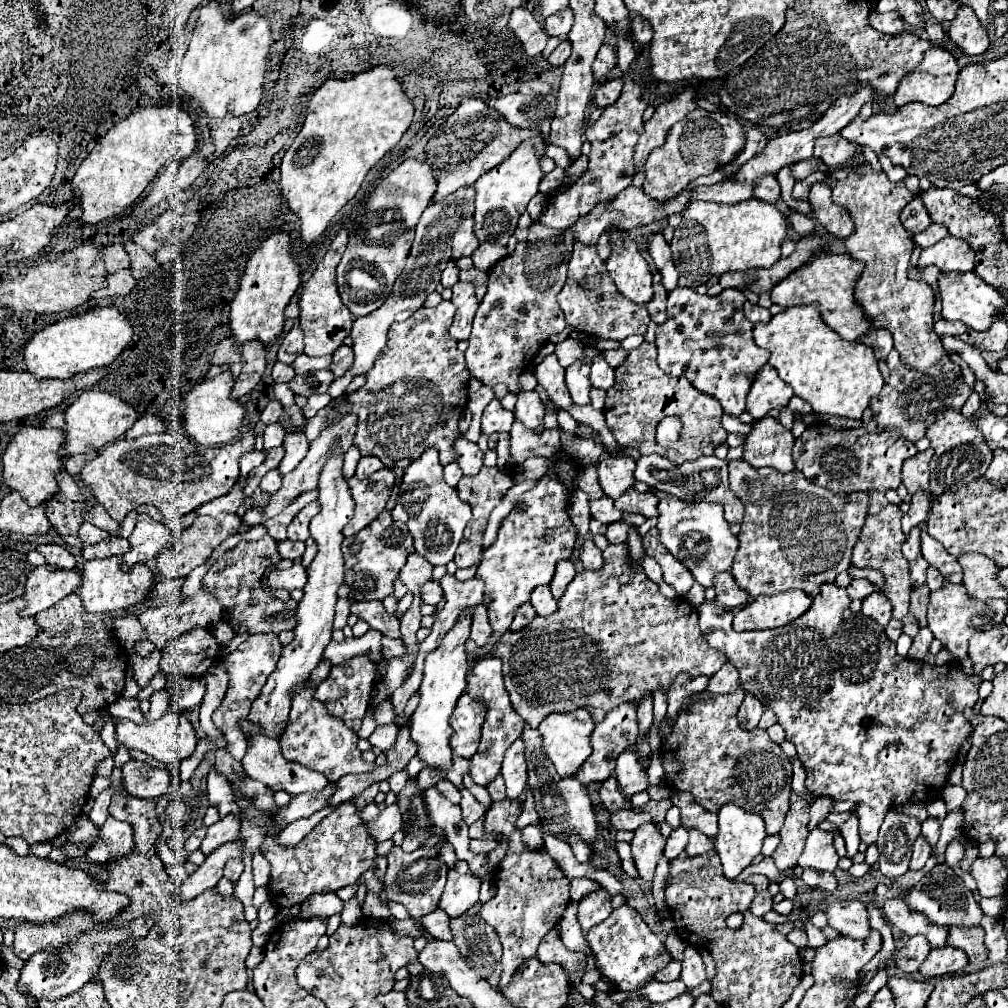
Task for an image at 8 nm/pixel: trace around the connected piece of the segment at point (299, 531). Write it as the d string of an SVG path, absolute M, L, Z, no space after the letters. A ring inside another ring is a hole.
M311 502L309 506L305 506L297 516L295 520L289 524L287 528L287 538L289 540L307 540L309 538L309 522L311 518L319 512L319 502Z

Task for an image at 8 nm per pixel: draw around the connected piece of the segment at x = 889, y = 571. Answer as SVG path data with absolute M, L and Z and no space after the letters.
M869 492L873 506L869 508L869 518L865 522L865 528L861 530L861 536L853 548L853 566L857 568L875 568L883 572L885 576L885 590L883 594L893 604L893 618L901 620L909 610L909 594L913 590L909 580L909 564L905 562L901 554L901 544L905 542L905 534L901 532L901 518L903 512L899 506L891 504L885 494L881 492Z

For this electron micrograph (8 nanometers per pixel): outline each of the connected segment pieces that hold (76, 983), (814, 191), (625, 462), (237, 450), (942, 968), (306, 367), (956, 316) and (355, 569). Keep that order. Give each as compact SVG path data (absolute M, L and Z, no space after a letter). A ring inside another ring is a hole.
M145 916L145 918L133 918L131 922L127 922L125 926L111 926L99 932L87 932L87 934L79 934L75 942L71 942L69 946L63 946L59 950L39 950L31 956L31 960L25 964L25 968L21 970L21 978L19 978L19 990L41 1000L41 998L63 998L75 990L79 990L83 984L87 984L89 980L95 978L95 974L99 972L105 956L121 942L125 942L127 938L145 938L147 932L153 928L153 918Z
M817 182L811 188L809 194L809 204L813 208L815 218L835 236L839 238L847 238L849 234L853 234L853 220L849 216L849 212L835 204L831 198L831 188L827 182Z
M627 456L607 458L597 466L597 472L599 472L599 482L601 482L603 492L613 500L635 486L635 478L633 478L635 460L633 458L627 458Z
M167 432L167 434L145 434L139 436L135 440L117 440L109 446L105 446L99 456L95 460L91 460L83 472L81 478L85 484L91 486L95 500L107 510L107 514L115 520L115 522L123 522L123 518L135 510L141 504L153 504L165 518L169 520L177 520L181 516L185 516L191 510L197 510L201 504L211 502L223 494L227 494L233 484L239 478L239 456L247 454L253 450L253 442L255 436L251 432L247 432L243 438L239 438L233 444L225 444L225 446L215 446L215 448L205 448L205 446L197 446L193 454L187 454L187 434L183 432Z
M951 946L935 948L925 958L919 972L925 978L937 978L937 976L961 972L967 966L967 962L969 962L969 958L965 958L965 952L961 952L961 950L953 950Z
M301 354L295 362L293 362L293 368L295 368L295 374L307 374L307 372L315 372L315 370L321 370L321 368L329 368L333 362L333 356L321 356L321 358L311 358L307 354Z
M975 272L967 274L941 274L939 276L939 290L941 290L941 302L943 302L943 318L949 321L965 322L973 330L989 330L993 320L1005 318L1005 304L1007 300L1001 296L999 290L989 286L985 280L981 280Z
M381 512L371 526L361 530L359 534L343 540L343 554L345 554L345 582L353 588L359 588L357 594L363 596L361 600L383 600L385 596L393 594L393 582L397 580L401 568L407 562L407 556L413 552L413 536L407 530L405 522L395 522L391 518L391 512ZM359 572L363 572L363 582L359 578Z

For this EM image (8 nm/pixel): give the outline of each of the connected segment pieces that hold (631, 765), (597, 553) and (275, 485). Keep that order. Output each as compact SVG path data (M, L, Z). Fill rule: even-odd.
M625 750L621 758L617 758L617 768L615 768L615 778L621 786L621 790L629 796L647 790L649 780L647 780L647 770L643 768L639 756L631 750Z
M589 538L585 540L585 544L581 546L581 552L579 552L579 560L583 562L583 566L587 570L599 570L603 566L603 552L595 546L595 542Z
M271 470L269 474L265 474L263 476L263 480L261 480L261 490L263 492L269 492L269 494L275 494L279 488L281 488L281 480L283 480L283 476L279 474L279 470Z

